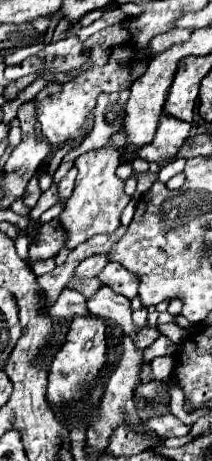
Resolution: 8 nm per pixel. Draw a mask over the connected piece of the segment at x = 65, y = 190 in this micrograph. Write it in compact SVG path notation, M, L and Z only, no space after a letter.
M72 167L72 169L66 173L66 177L60 181L60 185L58 185L58 193L60 193L60 199L62 199L62 201L64 201L64 199L68 199L68 197L72 195L74 179L76 179L76 169Z

